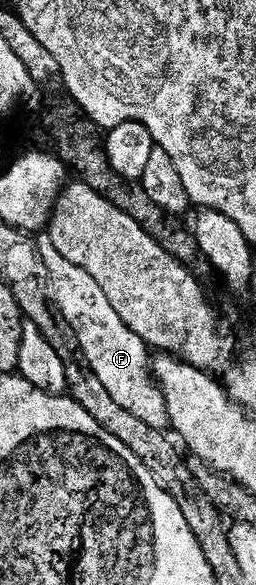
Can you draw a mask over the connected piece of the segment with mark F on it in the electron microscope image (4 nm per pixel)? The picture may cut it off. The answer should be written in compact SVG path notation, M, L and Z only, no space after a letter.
M48 234L39 235L36 243L40 250L40 258L44 258L44 266L48 266L54 305L64 314L68 326L72 326L72 330L76 330L76 338L80 338L80 346L84 346L84 358L88 358L88 366L92 366L92 370L96 370L96 378L100 378L100 382L104 382L108 394L112 394L114 401L120 406L124 406L124 410L128 410L128 414L140 418L143 422L148 422L148 426L153 428L169 429L170 415L166 405L166 395L152 375L152 356L148 351L147 344L120 320L120 316L116 314L115 310L112 310L107 295L100 290L99 283L92 278L92 275L80 269L75 263L68 262L67 258L64 258L56 250L55 243L52 242L52 238Z

